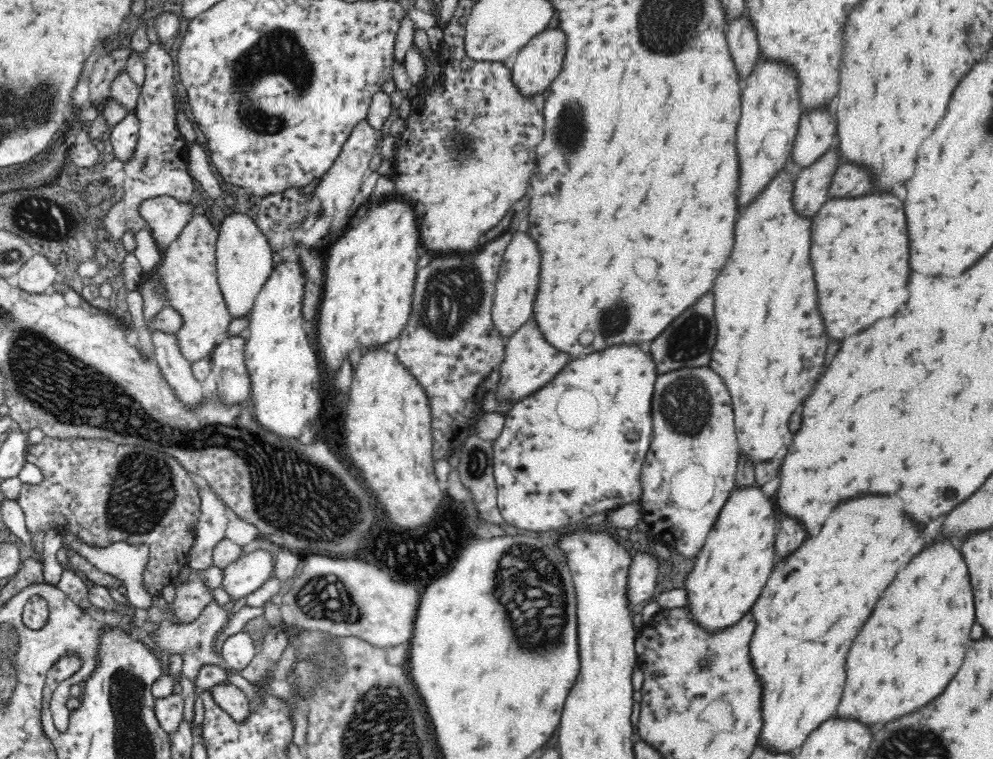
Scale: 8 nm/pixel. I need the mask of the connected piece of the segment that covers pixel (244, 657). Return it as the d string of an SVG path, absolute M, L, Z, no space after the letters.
M242 630L228 636L222 643L221 656L230 668L237 671L246 668L255 654L258 654L258 649L254 646L254 640Z

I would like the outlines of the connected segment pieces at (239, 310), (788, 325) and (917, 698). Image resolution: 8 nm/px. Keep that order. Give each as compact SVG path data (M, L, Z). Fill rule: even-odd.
M234 213L221 220L216 246L218 285L226 300L232 318L242 318L251 313L256 296L264 287L275 267L276 259L268 239L258 229L252 217Z
M785 168L776 174L766 190L756 196L754 204L750 204L748 210L738 218L734 250L712 288L716 296L714 314L718 338L708 366L722 376L732 396L739 452L750 458L751 462L772 460L780 446L784 446L790 414L812 392L816 380L820 378L828 346L824 324L816 308L818 296L810 266L812 221L794 210L792 190L795 177Z
M946 538L918 554L902 572L898 572L890 588L878 600L878 606L872 610L864 628L858 632L858 638L854 640L848 654L848 678L836 715L840 719L852 719L876 730L876 724L886 724L894 718L920 710L930 700L934 700L934 696L940 696L948 686L948 680L952 680L954 674L962 668L964 650L970 640L976 612L966 564L962 560L961 551L952 544L957 543Z

